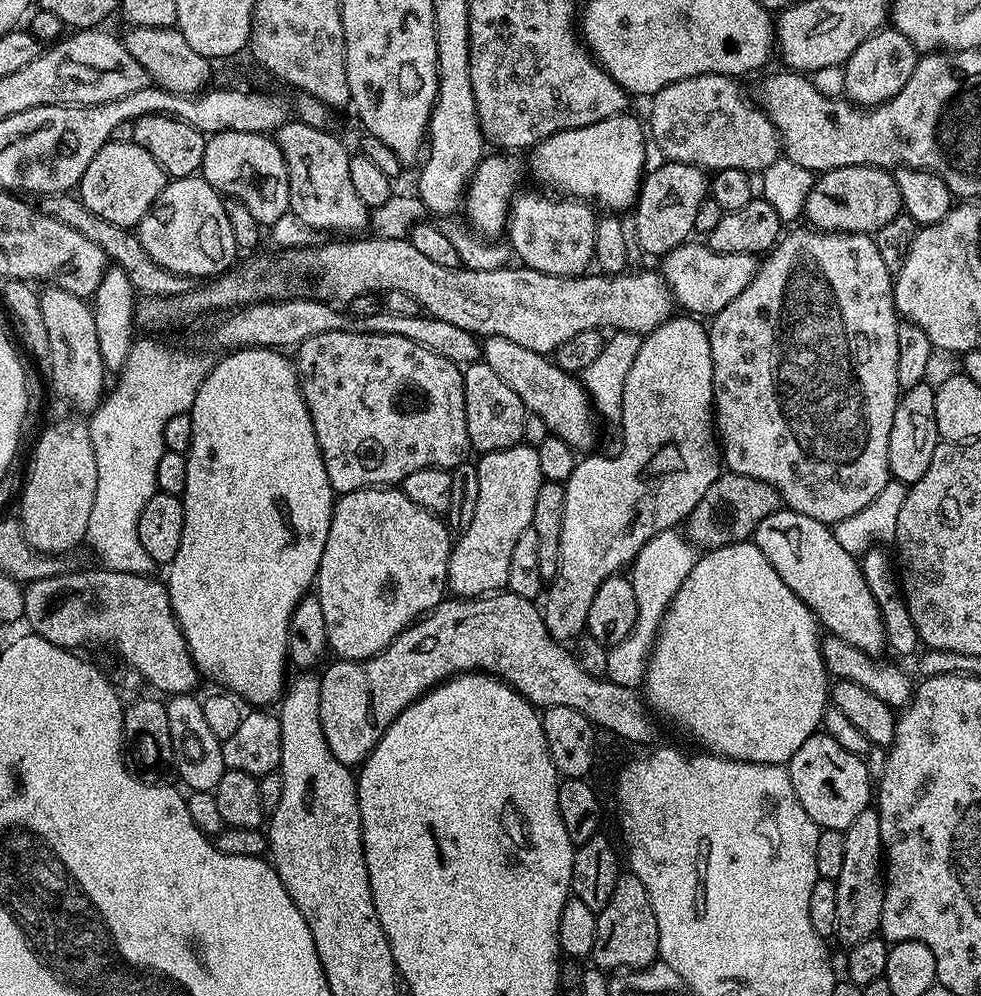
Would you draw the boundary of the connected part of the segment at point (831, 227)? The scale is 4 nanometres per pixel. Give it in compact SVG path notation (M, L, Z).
M842 166L819 173L805 200L803 215L811 227L821 232L863 232L874 234L886 222L901 215L904 202L895 175L874 166Z

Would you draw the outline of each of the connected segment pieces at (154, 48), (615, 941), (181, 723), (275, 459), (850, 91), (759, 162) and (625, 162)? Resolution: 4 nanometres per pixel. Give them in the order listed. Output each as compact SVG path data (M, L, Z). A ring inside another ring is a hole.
M129 27L127 31L122 36L126 50L130 50L130 55L148 71L153 85L183 96L195 96L209 87L208 79L212 76L213 61L193 50L190 42L182 38L179 28Z
M631 870L625 871L618 882L614 882L610 902L596 914L591 963L605 970L635 970L657 963L659 955L658 918L654 918L654 906L650 906L646 886L638 882Z
M187 692L169 695L166 700L166 719L170 721L172 763L175 775L180 775L179 783L193 792L213 791L226 769L222 758L222 742L214 738L214 733L210 731L210 725L202 715L200 700Z
M248 347L229 351L219 361L213 363L208 376L198 386L194 406L190 413L194 422L194 438L190 450L186 453L186 490L183 494L184 525L182 526L182 543L178 545L178 554L174 554L172 563L167 565L166 583L170 594L170 606L176 615L178 626L186 638L186 646L192 655L201 677L217 680L221 689L240 697L241 701L252 706L272 706L281 699L286 687L284 667L289 667L288 627L290 614L302 597L309 595L315 585L316 575L322 562L322 550L326 546L326 534L330 530L330 518L334 493L330 478L326 478L326 466L318 450L318 438L314 434L314 422L310 410L304 401L300 389L300 379L291 359L283 351L275 348Z
M885 26L876 32L866 42L850 54L850 58L843 64L846 74L846 96L852 103L861 107L872 107L894 98L906 82L910 82L910 74L914 74L914 66L918 59L916 47L899 30Z
M702 74L682 78L651 97L652 109L646 116L646 124L650 129L650 140L661 148L665 161L686 162L697 164L713 173L721 172L727 168L742 170L743 172L763 172L765 168L782 156L780 135L776 132L772 120L763 108L744 100L740 92L741 81L731 76L718 74Z
M630 112L612 115L610 118L602 118L602 122L594 122L590 126L562 130L558 134L550 135L541 140L531 153L532 170L535 176L556 187L561 188L561 193L572 198L579 198L585 202L601 204L604 210L611 210L620 214L631 209L635 205L636 197L645 175L644 148L646 143L646 128L636 116Z

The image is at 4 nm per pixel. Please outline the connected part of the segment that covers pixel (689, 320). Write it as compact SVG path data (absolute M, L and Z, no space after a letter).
M676 314L659 324L652 332L641 339L638 358L634 358L634 366L630 366L630 374L626 374L626 382L622 390L622 410L618 413L618 420L624 427L624 445L617 456L592 456L589 460L581 459L576 465L574 474L564 484L566 494L566 514L562 518L562 542L560 543L560 570L556 577L547 585L546 595L543 597L542 611L544 621L555 640L572 642L587 629L590 602L594 602L594 594L598 594L598 586L606 582L606 578L623 573L632 561L646 546L650 538L659 532L667 532L677 527L676 523L687 521L688 515L702 502L702 494L714 486L722 471L722 453L718 447L718 433L714 427L714 405L712 402L712 359L710 358L710 342L708 328L700 325L699 319L688 314Z

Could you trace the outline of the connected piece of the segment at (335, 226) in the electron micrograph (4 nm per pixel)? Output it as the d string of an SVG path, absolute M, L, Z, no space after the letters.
M290 118L274 133L276 145L282 150L288 185L290 186L289 209L304 223L321 234L360 234L369 227L369 208L354 191L350 182L350 152L331 131L314 129L298 118Z

